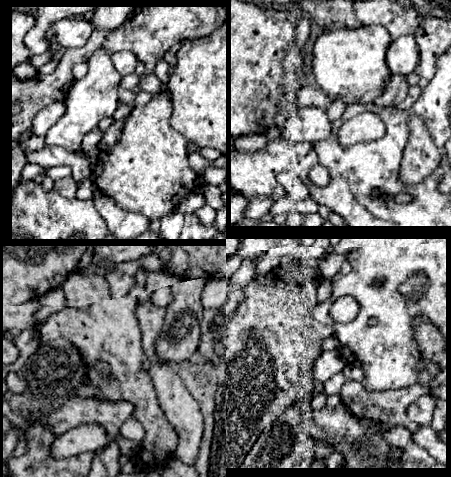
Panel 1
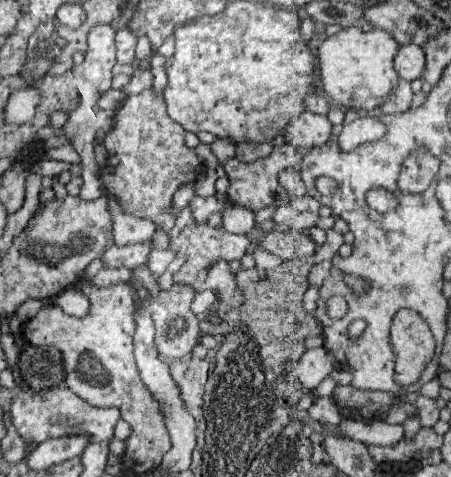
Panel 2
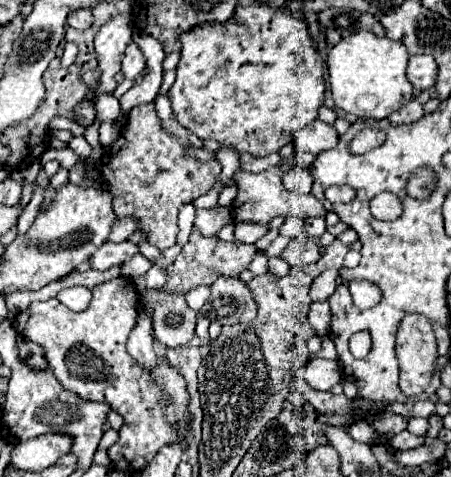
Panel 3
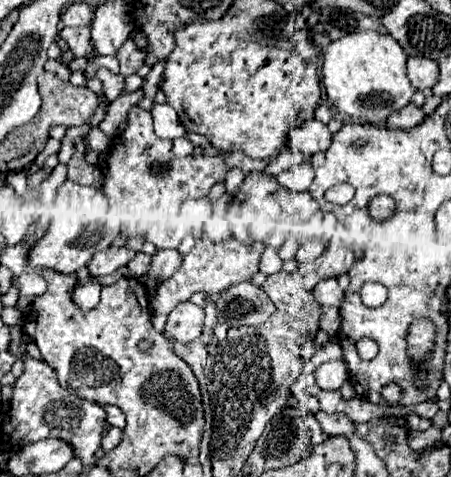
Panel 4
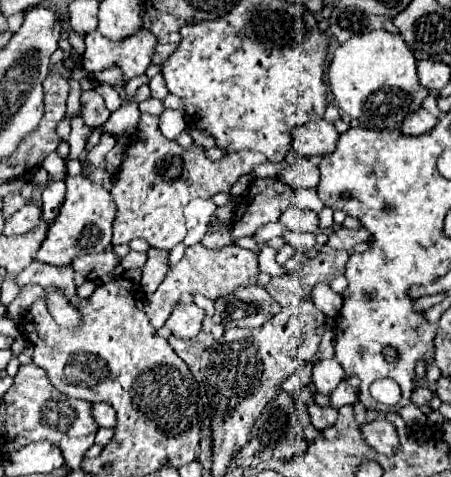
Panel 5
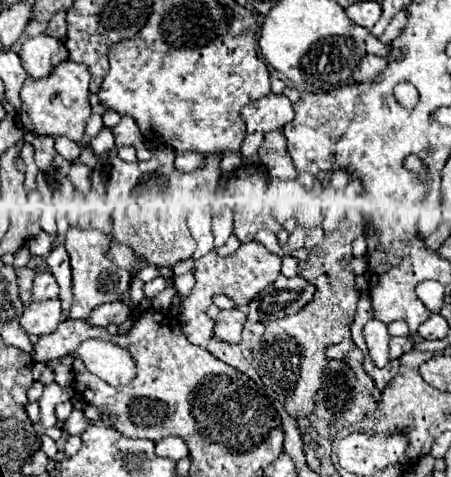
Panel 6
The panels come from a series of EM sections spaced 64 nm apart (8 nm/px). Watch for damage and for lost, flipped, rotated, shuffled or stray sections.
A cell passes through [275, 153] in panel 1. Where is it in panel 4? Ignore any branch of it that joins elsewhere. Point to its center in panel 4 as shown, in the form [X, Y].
[258, 200]

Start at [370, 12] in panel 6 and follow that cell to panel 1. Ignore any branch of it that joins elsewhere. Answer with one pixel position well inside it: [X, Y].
[402, 59]

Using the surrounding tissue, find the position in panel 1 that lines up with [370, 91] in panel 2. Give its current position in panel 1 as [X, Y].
[368, 87]

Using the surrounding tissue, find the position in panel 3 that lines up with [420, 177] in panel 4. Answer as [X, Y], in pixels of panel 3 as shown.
[426, 177]

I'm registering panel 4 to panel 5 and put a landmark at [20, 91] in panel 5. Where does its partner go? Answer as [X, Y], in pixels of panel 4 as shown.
[14, 91]

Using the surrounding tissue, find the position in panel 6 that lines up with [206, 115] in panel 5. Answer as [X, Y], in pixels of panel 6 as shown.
[159, 128]

